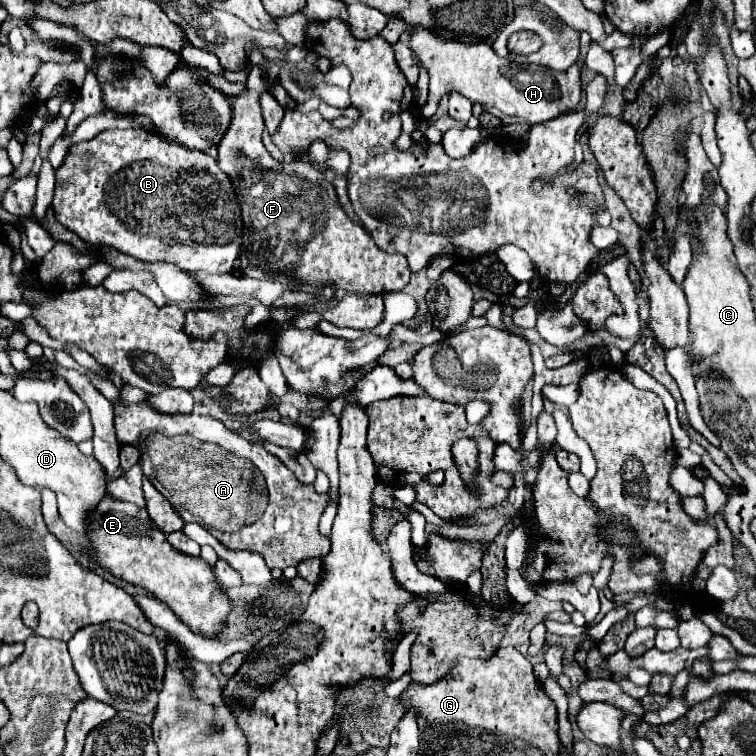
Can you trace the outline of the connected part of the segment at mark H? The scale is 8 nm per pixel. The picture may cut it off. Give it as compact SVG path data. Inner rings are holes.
M410 26L408 46L418 62L428 70L429 94L426 106L421 107L424 120L430 119L437 111L440 96L448 92L460 92L472 104L482 104L486 108L496 108L508 116L526 118L530 124L552 120L564 114L578 102L580 90L574 90L574 74L580 74L584 66L586 52L580 50L578 60L564 72L552 72L538 64L518 64L514 60L504 60L496 56L490 44L466 44L456 40L442 40L434 30ZM576 94L576 100L574 100Z

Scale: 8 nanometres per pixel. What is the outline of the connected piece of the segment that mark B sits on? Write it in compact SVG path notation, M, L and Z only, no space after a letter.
M104 130L98 136L94 136L88 142L80 142L74 144L62 166L56 170L56 190L54 190L54 200L52 200L52 208L54 208L54 216L56 220L72 230L74 234L78 234L84 242L88 244L108 244L110 248L116 248L136 260L144 260L144 262L172 262L182 270L204 270L210 274L224 274L224 272L232 272L234 266L238 266L238 254L240 254L240 228L236 226L236 222L240 222L240 210L234 204L234 194L232 194L232 186L228 182L228 178L224 174L220 174L218 166L216 166L216 158L200 152L200 150L186 150L182 146L172 146L166 144L162 138L158 138L156 134L148 132L148 130Z

